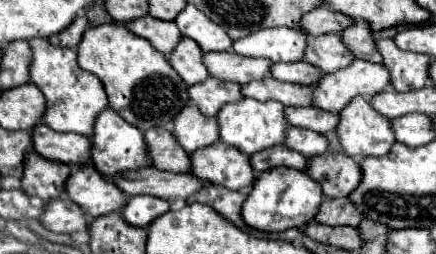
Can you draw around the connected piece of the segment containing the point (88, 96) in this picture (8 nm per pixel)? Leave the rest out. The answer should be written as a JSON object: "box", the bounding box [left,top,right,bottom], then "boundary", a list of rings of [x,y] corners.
{"box":[29,39,107,137],"boundary":[[[33,39],[29,41],[33,49],[33,63],[31,63],[31,81],[41,89],[47,99],[47,113],[43,121],[59,133],[79,133],[85,137],[93,135],[95,117],[107,109],[107,93],[99,77],[83,71],[77,65],[77,57],[73,49],[53,47],[47,39]]]}

